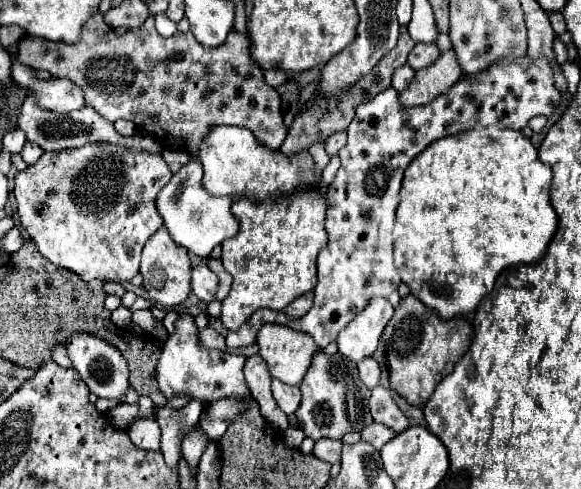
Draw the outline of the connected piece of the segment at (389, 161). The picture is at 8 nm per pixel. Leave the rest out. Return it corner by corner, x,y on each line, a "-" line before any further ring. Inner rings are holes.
527,55
521,59
515,59
515,61
499,61
499,63
491,65
491,69
475,73
469,79
459,79
455,83
455,87
449,89
449,97
447,97
447,93
439,95
433,103
423,105
423,107
405,109
405,107
401,107
397,95
399,93
393,87
389,87
383,93
379,93
377,97
373,97
371,101
359,105
359,109
347,129
347,133
349,133
347,145
339,151
341,167
339,167
339,173
335,175
335,181
331,183
331,187
327,191
329,207
327,207
327,225
325,227
329,233
329,243
325,249
321,249
321,253
317,257
319,283
313,291
315,303
313,303
311,311
299,319
291,319
283,311
259,309
259,311
255,311
255,315
251,315
241,325
241,329
227,333
225,341
231,349
255,343
255,335
263,323
279,323
279,325
287,325
295,331
309,333
321,349
327,347
329,343
333,343
337,339
337,335
351,323
351,319
359,311
365,309
367,301
371,301
377,295
389,297
401,283
401,275
395,265
395,239
393,247
391,229
395,223
395,209
399,205
399,189
401,189
403,173
405,173
407,165
413,161
413,157
419,155
421,149
425,149
429,143
433,143
441,137
447,137
447,135
455,135
465,129
481,131
481,129
509,128
519,131
535,115
549,117
557,109
559,99
561,99
559,91
553,85
553,71
551,71
549,61
545,57
531,61

